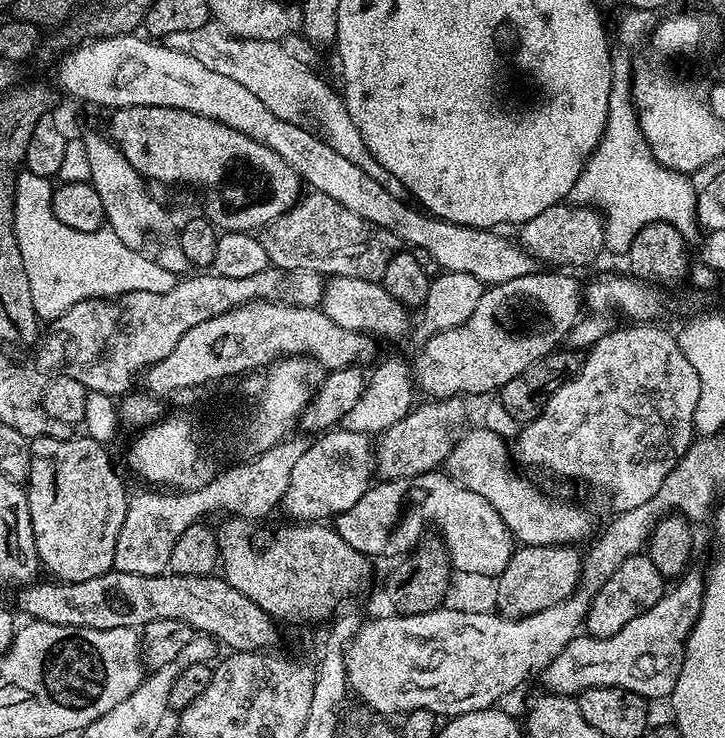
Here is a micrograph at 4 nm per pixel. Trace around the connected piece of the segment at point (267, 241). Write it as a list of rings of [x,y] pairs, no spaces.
[[[315,190],[301,195],[289,212],[283,212],[263,229],[262,239],[271,267],[318,272],[325,278],[345,276],[377,282],[383,281],[390,258],[402,248],[390,230],[350,214],[346,206]]]

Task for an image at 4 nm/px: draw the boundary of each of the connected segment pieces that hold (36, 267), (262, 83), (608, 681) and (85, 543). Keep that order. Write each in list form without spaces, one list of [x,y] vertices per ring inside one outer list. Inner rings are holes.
[[[27,170],[21,171],[16,177],[16,237],[18,238],[18,250],[22,250],[22,263],[26,265],[26,274],[30,278],[30,294],[34,298],[34,310],[41,321],[51,322],[56,320],[62,314],[66,314],[66,310],[70,310],[70,306],[74,306],[83,300],[95,300],[97,298],[119,298],[127,292],[137,292],[138,290],[150,290],[151,292],[165,292],[175,286],[178,276],[177,273],[170,270],[162,270],[162,266],[158,266],[158,262],[142,258],[142,254],[138,254],[134,250],[130,250],[126,246],[126,242],[122,242],[122,238],[118,238],[118,234],[114,234],[110,230],[101,230],[99,232],[83,232],[82,230],[70,230],[70,226],[62,226],[62,222],[58,222],[58,218],[52,209],[52,190],[54,184],[47,176],[39,176]]]
[[[215,22],[198,26],[198,30],[182,30],[178,34],[170,34],[166,38],[166,43],[169,48],[178,50],[182,54],[190,54],[190,58],[198,58],[198,62],[202,62],[202,66],[222,74],[225,78],[234,78],[234,82],[246,86],[246,90],[250,90],[250,94],[255,94],[278,118],[296,122],[301,119],[299,116],[308,115],[317,124],[315,127],[322,139],[334,150],[338,150],[338,154],[342,154],[342,158],[350,158],[350,162],[354,162],[354,166],[366,170],[366,174],[370,174],[370,178],[374,178],[379,184],[385,184],[390,190],[390,194],[398,197],[405,195],[406,191],[402,182],[398,182],[398,178],[394,178],[394,174],[390,174],[390,170],[386,170],[386,166],[382,166],[378,162],[378,158],[374,158],[374,154],[370,154],[370,150],[366,150],[366,142],[362,142],[362,134],[358,134],[358,126],[354,126],[354,118],[350,118],[350,110],[346,110],[343,95],[337,89],[335,92],[314,69],[307,68],[294,53],[287,52],[283,48],[285,46],[283,43],[274,40],[241,40],[238,36],[228,35]]]
[[[689,570],[673,583],[676,584],[673,588],[671,585],[665,591],[664,597],[658,602],[654,602],[654,606],[650,606],[650,610],[639,612],[637,616],[630,618],[630,622],[626,622],[626,626],[622,626],[622,630],[618,630],[618,634],[610,634],[610,638],[605,640],[587,634],[575,636],[562,652],[545,666],[542,673],[544,684],[548,687],[545,689],[557,696],[573,698],[579,696],[587,688],[597,688],[598,686],[630,690],[652,702],[655,702],[659,696],[671,697],[674,686],[678,682],[678,674],[682,670],[684,647],[688,641],[688,635],[691,634],[694,622],[702,610],[704,581],[705,577],[701,573],[699,576],[695,570]]]
[[[73,434],[68,440],[43,436],[30,446],[26,491],[34,542],[41,565],[65,584],[113,571],[114,546],[126,519],[130,492],[124,489],[104,448],[87,434]]]

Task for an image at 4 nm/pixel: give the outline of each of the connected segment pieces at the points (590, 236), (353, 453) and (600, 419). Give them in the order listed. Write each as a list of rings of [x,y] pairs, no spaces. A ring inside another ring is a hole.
[[[561,202],[550,206],[542,210],[542,214],[519,225],[518,232],[519,243],[523,244],[524,249],[537,261],[545,260],[548,266],[580,268],[583,264],[594,263],[596,255],[605,251],[603,215],[597,209],[582,204]]]
[[[337,427],[335,430],[329,430],[323,434],[317,435],[315,439],[311,441],[306,450],[306,454],[302,454],[302,458],[298,458],[298,463],[294,466],[294,474],[290,474],[290,486],[286,486],[286,494],[282,501],[282,512],[288,515],[296,522],[324,522],[329,518],[335,518],[340,515],[341,512],[350,510],[350,506],[354,506],[354,502],[358,502],[358,498],[362,498],[362,494],[366,494],[366,490],[370,487],[374,480],[374,444],[367,435],[362,433],[351,433],[350,430]]]
[[[632,322],[627,325],[629,328],[613,327],[606,338],[587,349],[588,357],[576,377],[565,379],[540,413],[519,429],[516,448],[514,444],[515,459],[532,468],[545,468],[564,480],[581,480],[605,492],[612,503],[611,511],[616,514],[650,502],[692,445],[696,432],[694,410],[698,410],[700,393],[698,370],[682,354],[679,339],[658,325]]]

